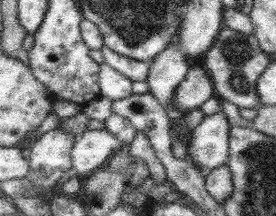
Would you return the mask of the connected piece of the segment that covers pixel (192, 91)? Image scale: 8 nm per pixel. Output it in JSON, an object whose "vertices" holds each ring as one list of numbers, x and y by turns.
{"vertices":[[198,60,197,64,190,67,185,81,175,92,174,105,182,111,192,112,213,96,217,96,213,80,201,60]]}

